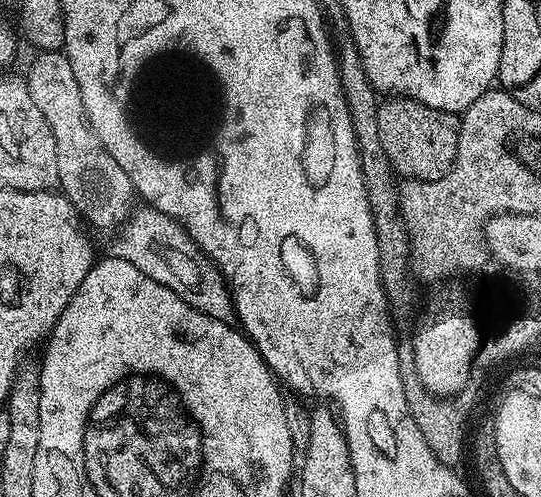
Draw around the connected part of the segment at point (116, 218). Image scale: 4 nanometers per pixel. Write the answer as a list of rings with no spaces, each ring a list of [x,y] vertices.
[[[39,51],[37,55],[30,69],[24,72],[24,79],[28,94],[32,94],[32,102],[36,102],[36,107],[40,114],[44,114],[52,130],[52,138],[56,138],[60,191],[70,199],[72,206],[91,229],[121,229],[130,219],[135,203],[133,200],[136,200],[132,182],[128,174],[124,174],[120,162],[108,154],[100,138],[90,128],[84,98],[80,98],[80,86],[76,82],[76,74],[72,74],[72,62],[66,57],[65,51]]]

